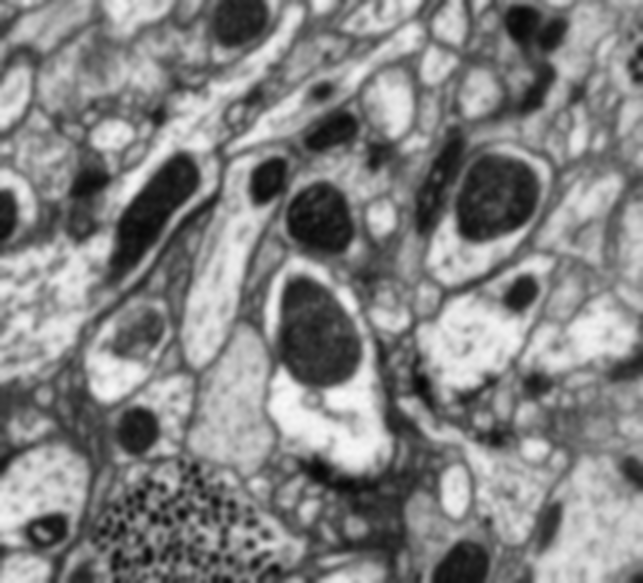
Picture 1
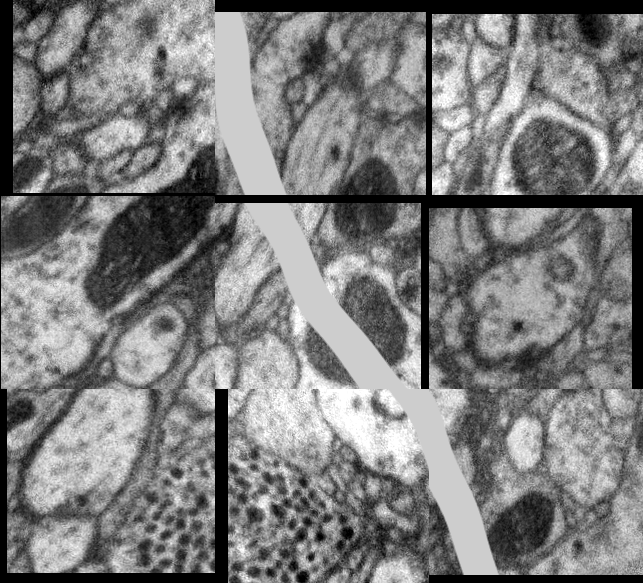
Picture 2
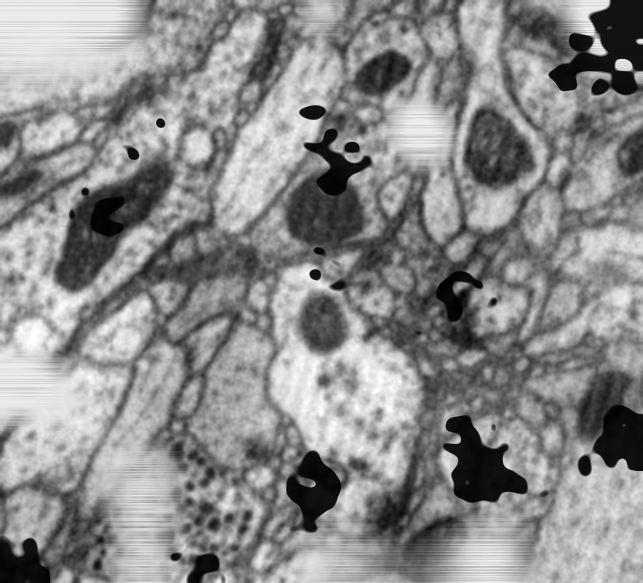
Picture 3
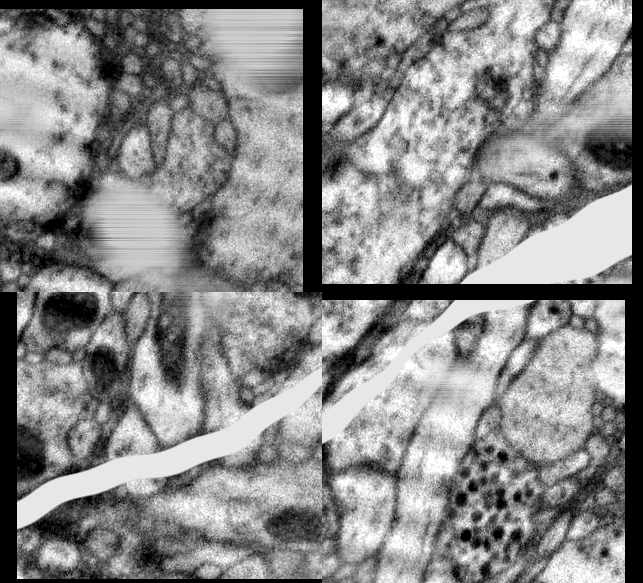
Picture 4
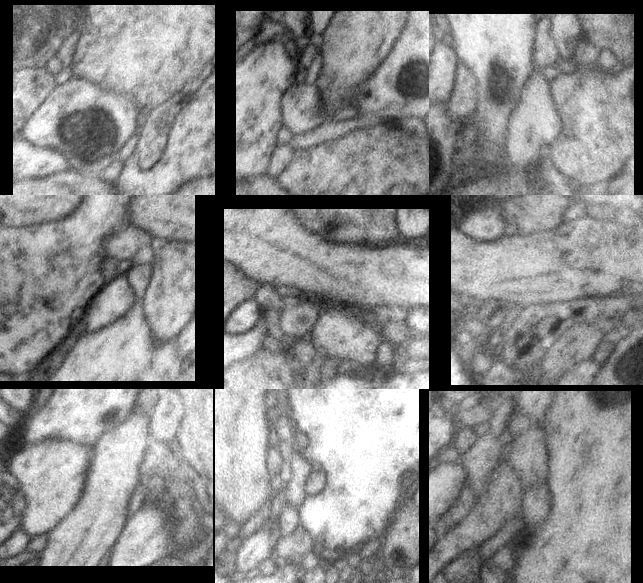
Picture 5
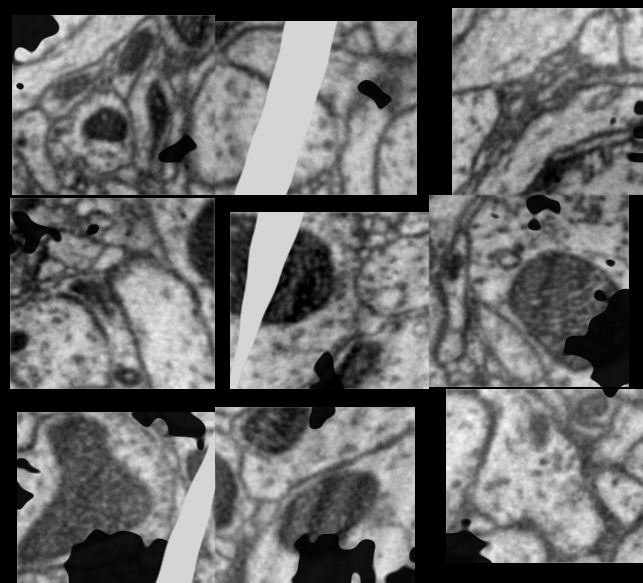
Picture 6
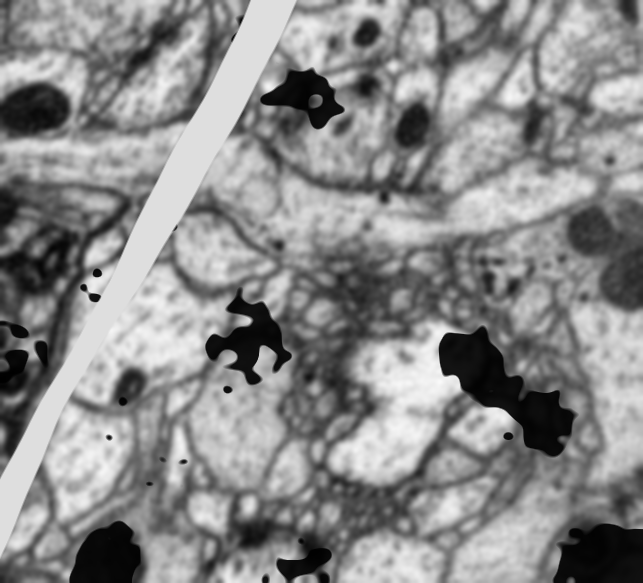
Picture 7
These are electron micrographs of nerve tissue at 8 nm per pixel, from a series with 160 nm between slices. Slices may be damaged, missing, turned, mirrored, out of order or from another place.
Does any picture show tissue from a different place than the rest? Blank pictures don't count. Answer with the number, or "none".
6

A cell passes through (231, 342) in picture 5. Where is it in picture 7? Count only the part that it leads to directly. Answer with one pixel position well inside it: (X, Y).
(273, 304)

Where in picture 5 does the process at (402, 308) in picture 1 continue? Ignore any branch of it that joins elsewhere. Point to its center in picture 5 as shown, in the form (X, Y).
(341, 334)

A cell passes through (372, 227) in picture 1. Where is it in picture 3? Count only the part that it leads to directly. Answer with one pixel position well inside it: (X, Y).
(394, 195)

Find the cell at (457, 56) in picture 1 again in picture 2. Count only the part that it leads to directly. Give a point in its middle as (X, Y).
(486, 59)

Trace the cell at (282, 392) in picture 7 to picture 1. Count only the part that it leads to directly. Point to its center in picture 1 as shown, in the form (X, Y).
(227, 428)

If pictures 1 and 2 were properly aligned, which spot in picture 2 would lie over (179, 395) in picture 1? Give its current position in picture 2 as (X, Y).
(210, 377)

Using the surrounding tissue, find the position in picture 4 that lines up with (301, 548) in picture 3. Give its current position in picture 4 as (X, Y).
(614, 520)

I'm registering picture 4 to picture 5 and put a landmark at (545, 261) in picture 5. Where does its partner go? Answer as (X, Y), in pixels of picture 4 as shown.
(200, 504)

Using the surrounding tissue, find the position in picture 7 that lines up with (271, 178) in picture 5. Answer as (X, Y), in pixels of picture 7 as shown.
(249, 142)

